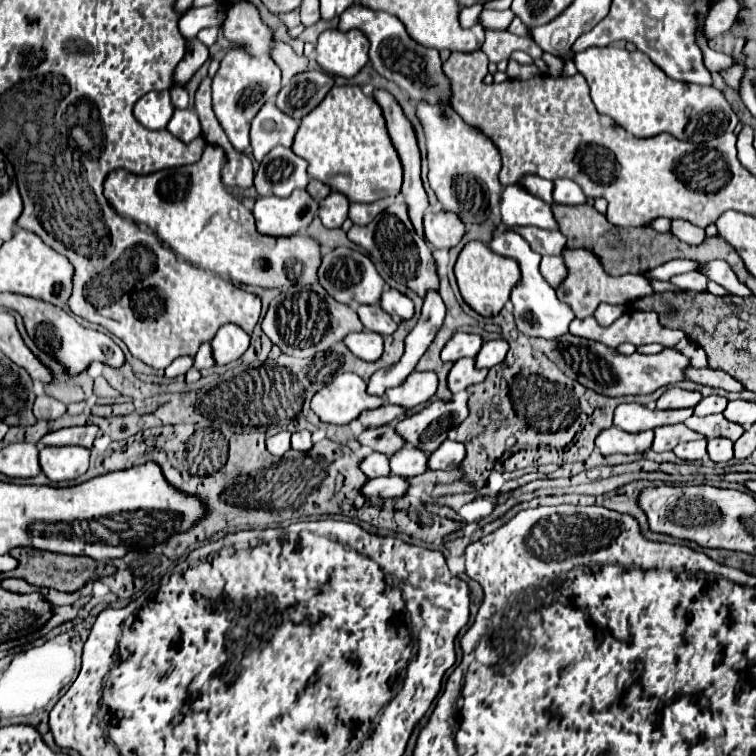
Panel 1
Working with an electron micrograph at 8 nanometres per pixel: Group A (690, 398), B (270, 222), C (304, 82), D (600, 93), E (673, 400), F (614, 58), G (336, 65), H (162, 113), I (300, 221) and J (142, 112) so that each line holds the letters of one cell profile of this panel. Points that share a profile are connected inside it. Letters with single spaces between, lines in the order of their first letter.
A E
B I
C
D F
G
H J

